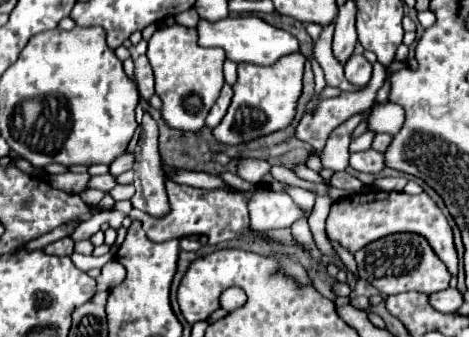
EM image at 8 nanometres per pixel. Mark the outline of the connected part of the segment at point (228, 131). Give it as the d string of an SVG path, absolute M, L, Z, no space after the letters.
M292 53L290 57L282 57L282 61L276 61L274 67L260 67L252 63L238 65L238 81L234 83L234 97L222 123L212 129L214 137L220 143L238 145L288 127L294 119L296 101L302 93L304 63L306 57L302 53Z

